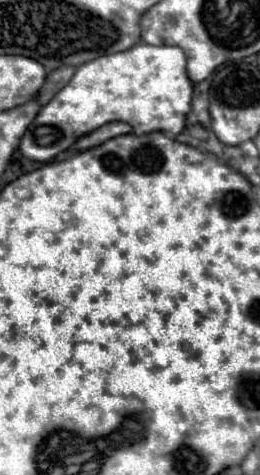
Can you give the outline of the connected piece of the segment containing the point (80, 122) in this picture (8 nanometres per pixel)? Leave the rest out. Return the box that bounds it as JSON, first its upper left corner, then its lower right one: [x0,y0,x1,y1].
[20,43,194,163]

